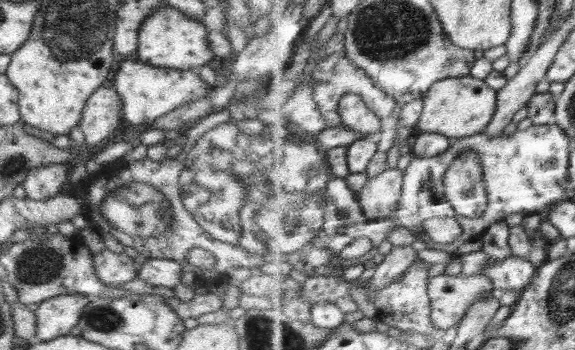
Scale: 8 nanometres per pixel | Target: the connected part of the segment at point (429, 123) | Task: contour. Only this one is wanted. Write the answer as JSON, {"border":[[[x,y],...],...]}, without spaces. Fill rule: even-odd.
{"border":[[[473,75],[436,82],[424,97],[426,105],[417,124],[417,132],[441,133],[455,139],[484,132],[498,112],[499,94],[500,91],[491,88],[486,79]]]}

